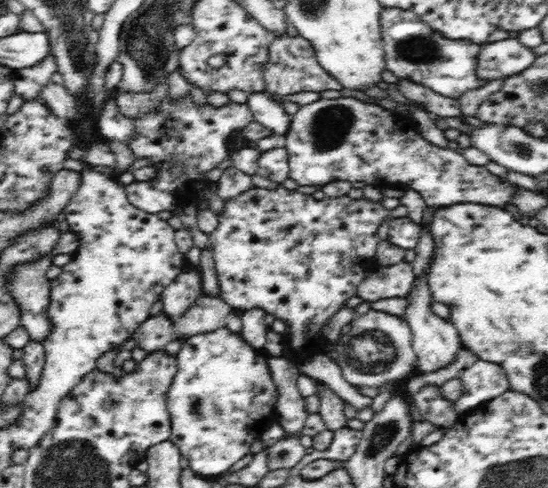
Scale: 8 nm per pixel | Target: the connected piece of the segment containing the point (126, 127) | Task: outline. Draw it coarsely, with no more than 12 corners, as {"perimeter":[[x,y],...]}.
{"perimeter":[[105,100],[96,127],[99,138],[126,144],[133,120]]}

